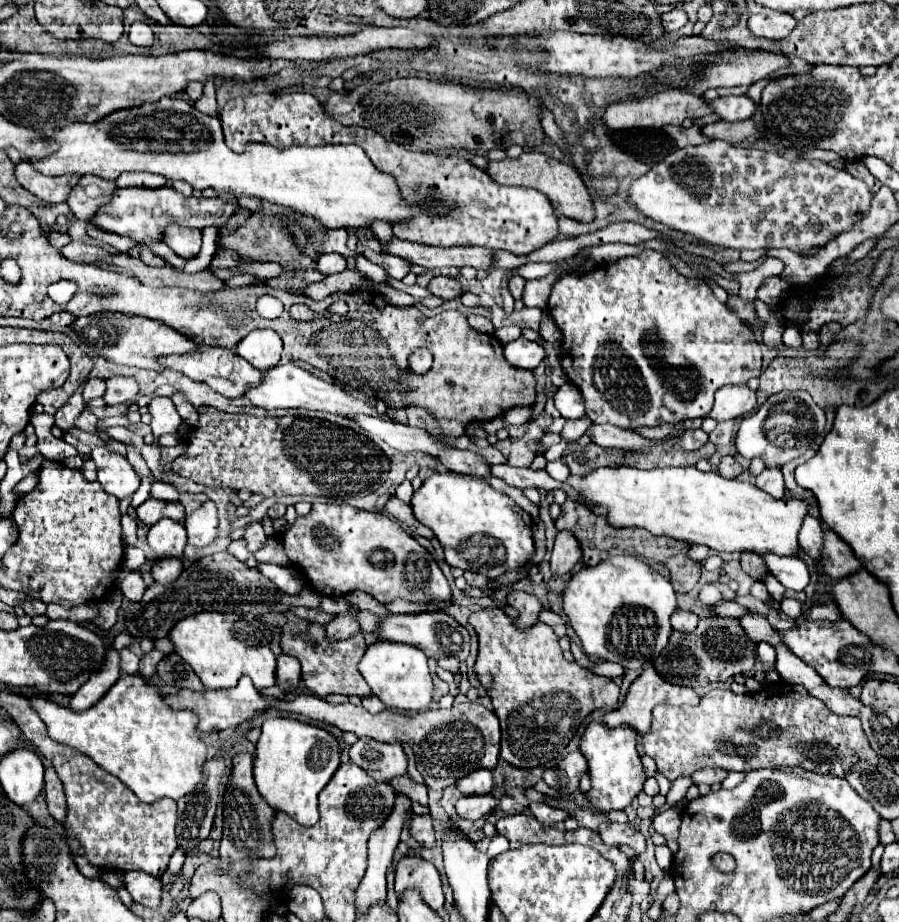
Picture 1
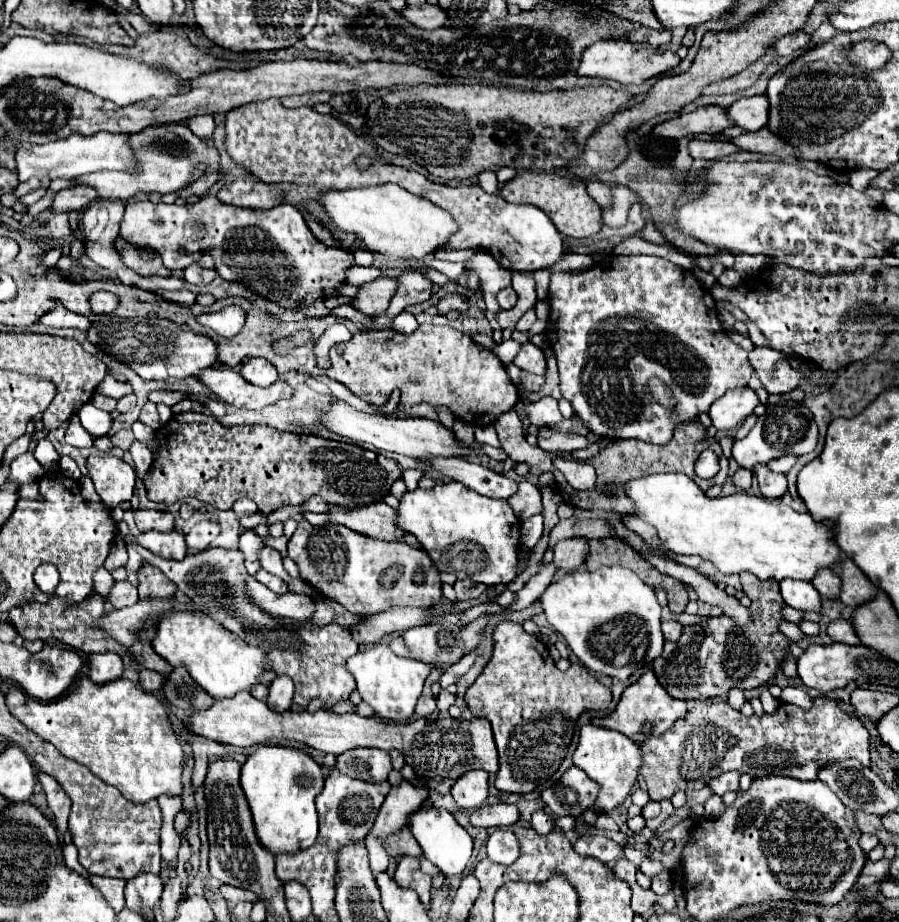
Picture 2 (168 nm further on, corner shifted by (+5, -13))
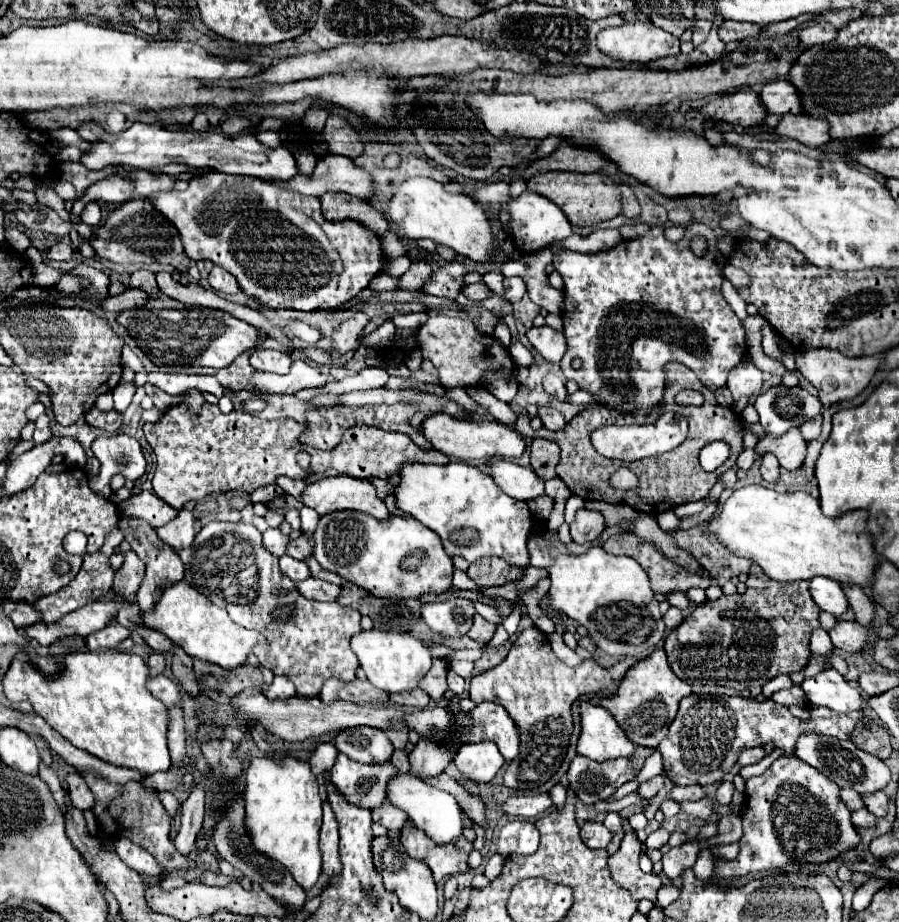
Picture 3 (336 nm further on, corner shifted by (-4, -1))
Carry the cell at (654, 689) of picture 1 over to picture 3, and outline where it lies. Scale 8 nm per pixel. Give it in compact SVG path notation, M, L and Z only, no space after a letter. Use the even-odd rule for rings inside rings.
M655 649L651 655L647 655L639 663L635 663L625 673L619 689L613 695L603 697L599 701L599 705L605 707L615 717L615 721L625 731L629 741L633 741L639 747L655 749L665 739L667 729L677 715L679 701L687 695L691 695L691 685L681 681L671 671L671 667L667 663L667 657L665 657L665 651Z

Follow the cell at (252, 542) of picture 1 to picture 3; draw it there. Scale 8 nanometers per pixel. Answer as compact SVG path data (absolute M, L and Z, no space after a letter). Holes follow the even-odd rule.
M301 533L301 537L291 541L287 547L287 555L291 555L293 559L299 559L299 561L307 559L311 553L313 553L313 535L311 533L309 535Z

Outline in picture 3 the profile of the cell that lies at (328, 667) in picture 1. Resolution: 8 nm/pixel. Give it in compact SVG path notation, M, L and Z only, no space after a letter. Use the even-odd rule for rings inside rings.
M211 521L195 535L193 547L183 549L179 557L185 563L187 583L217 607L223 607L235 623L259 629L265 635L265 647L253 649L261 667L271 669L275 675L287 675L297 695L319 697L323 683L331 677L355 679L359 659L351 651L349 639L361 631L361 613L339 603L305 599L279 569L279 557L263 547L257 527Z

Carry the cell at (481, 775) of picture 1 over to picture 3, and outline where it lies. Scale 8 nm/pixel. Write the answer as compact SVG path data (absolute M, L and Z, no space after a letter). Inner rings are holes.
M493 741L461 745L453 761L463 777L477 783L489 783L505 763Z

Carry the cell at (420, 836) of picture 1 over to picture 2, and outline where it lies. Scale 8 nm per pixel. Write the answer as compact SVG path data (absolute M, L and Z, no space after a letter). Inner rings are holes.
M404 827L402 831L390 835L386 839L386 849L388 849L388 855L390 857L396 857L396 859L400 859L404 855L416 857L416 859L422 859L424 857L424 853L420 851L420 845L416 843L410 827Z

